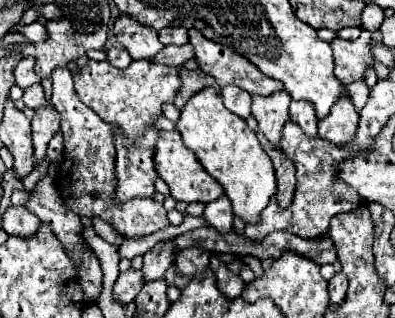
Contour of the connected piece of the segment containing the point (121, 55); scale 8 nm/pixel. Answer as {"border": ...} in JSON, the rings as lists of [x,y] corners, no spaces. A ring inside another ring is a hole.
{"border":[[[110,48],[110,50],[106,50],[106,52],[108,52],[108,62],[110,62],[112,66],[116,66],[116,68],[126,68],[126,66],[130,66],[130,62],[132,62],[130,54],[128,54],[124,48]]]}

